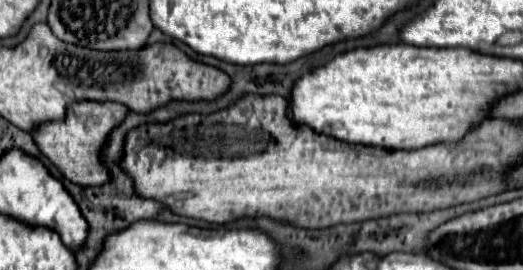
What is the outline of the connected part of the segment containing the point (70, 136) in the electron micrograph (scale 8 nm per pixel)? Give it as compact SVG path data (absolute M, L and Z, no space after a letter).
M73 102L69 104L65 118L55 122L43 122L35 130L31 130L31 136L41 150L43 156L49 158L49 162L61 170L61 174L79 186L99 186L109 180L107 170L101 168L97 154L111 132L113 126L117 126L127 108L119 102Z

